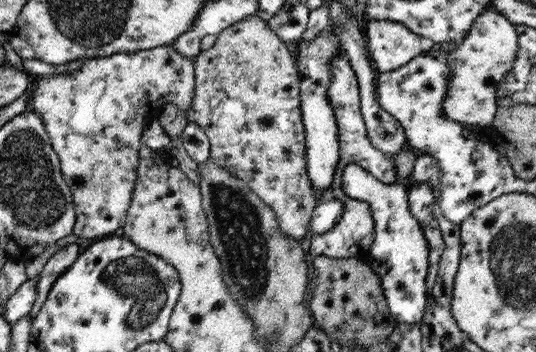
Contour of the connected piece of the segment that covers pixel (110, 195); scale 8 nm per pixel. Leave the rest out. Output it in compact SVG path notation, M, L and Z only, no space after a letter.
M171 45L134 53L116 53L108 57L90 58L75 71L34 79L32 109L43 118L51 144L59 156L63 176L74 194L76 220L74 235L84 239L100 239L120 233L131 201L134 199L139 151L143 127L167 109L168 105L182 110L187 121L194 120L195 60L180 55Z

